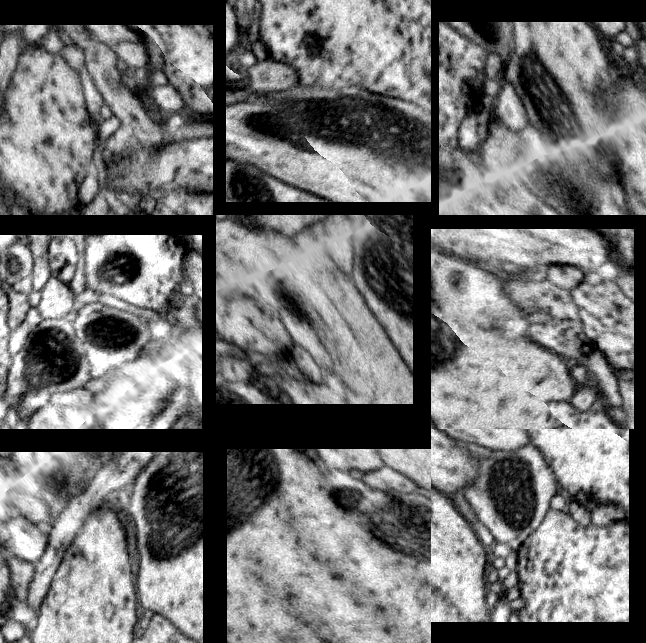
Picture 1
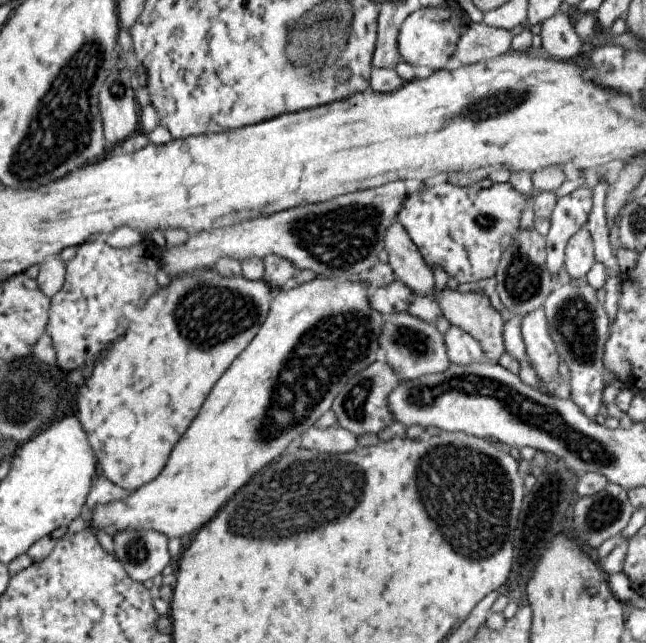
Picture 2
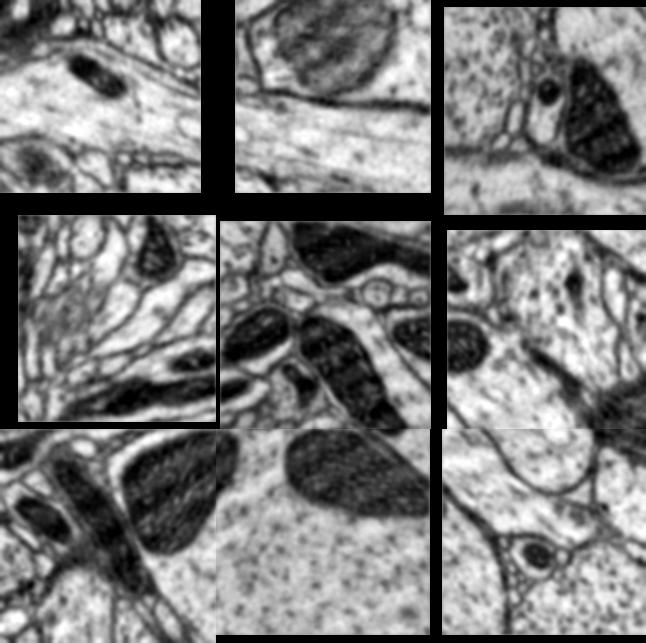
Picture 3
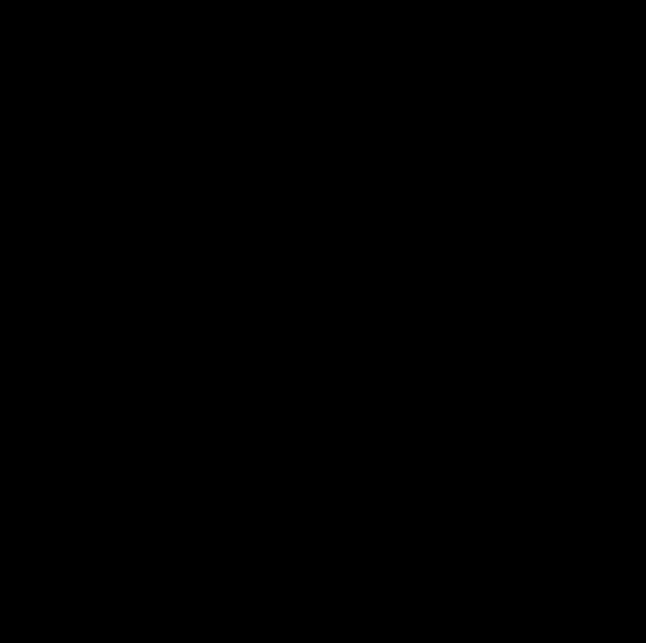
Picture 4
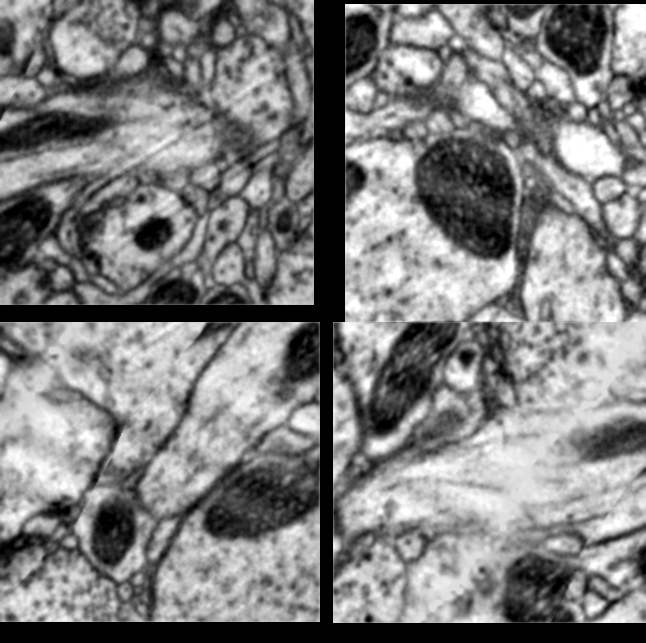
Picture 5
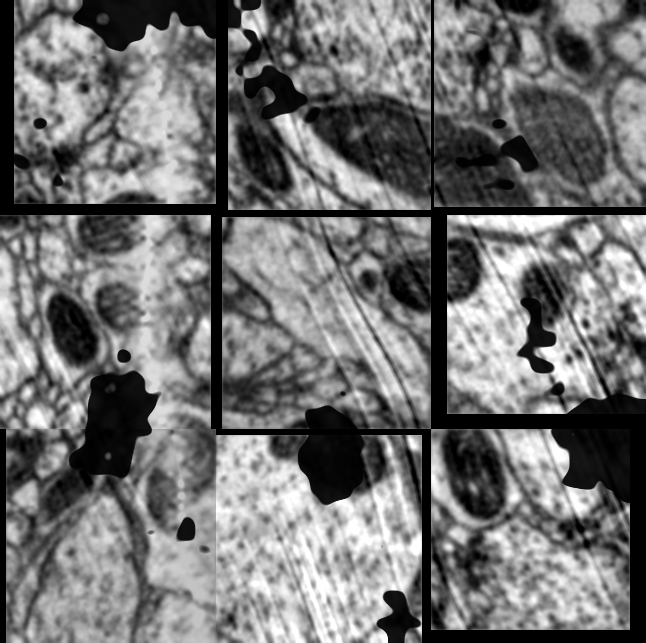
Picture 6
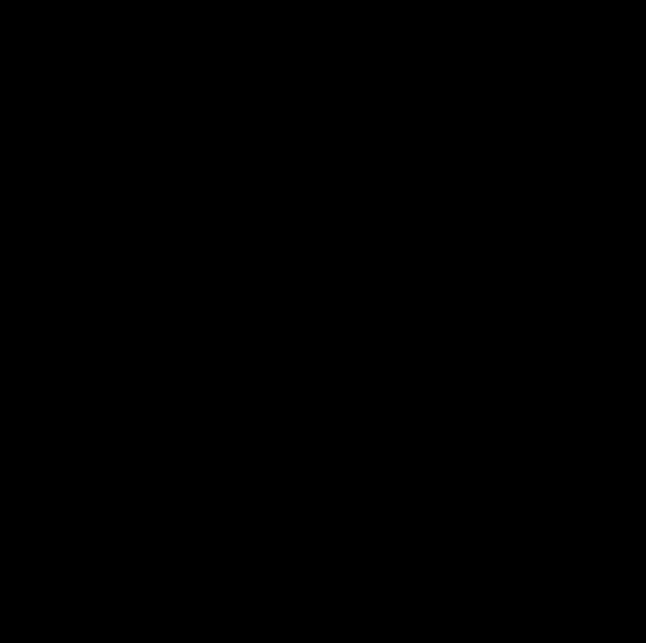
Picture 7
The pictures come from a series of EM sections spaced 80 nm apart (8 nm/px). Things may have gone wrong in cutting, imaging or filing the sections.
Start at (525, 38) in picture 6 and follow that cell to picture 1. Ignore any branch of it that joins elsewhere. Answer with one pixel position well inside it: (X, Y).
(509, 108)

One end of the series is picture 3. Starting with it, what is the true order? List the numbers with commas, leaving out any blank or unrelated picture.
3, 2, 5, 1, 6

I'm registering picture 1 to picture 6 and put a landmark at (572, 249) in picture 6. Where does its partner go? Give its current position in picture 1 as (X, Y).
(539, 279)

